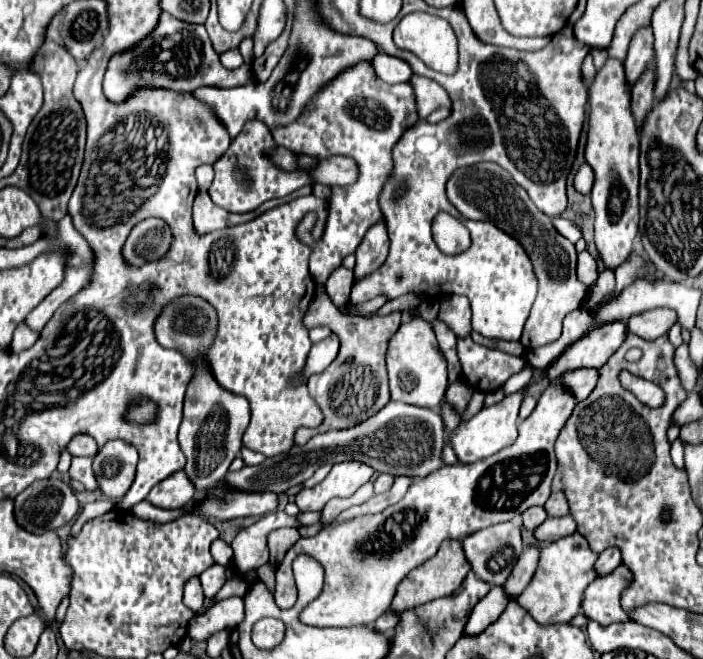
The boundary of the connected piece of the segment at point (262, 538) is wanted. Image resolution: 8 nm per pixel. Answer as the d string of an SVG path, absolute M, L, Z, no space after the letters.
M274 511L264 515L262 519L258 519L256 523L252 523L250 527L242 529L234 541L232 541L232 549L234 549L234 557L232 557L232 565L240 575L246 575L250 571L256 571L258 567L268 563L268 533L280 527L294 527L300 529L300 521L298 517L290 517L284 511Z

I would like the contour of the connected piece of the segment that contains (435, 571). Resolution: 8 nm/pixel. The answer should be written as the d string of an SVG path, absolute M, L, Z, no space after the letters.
M444 541L444 543L440 545L438 553L436 553L430 561L422 563L418 569L410 571L410 573L402 579L402 583L398 585L398 591L396 591L396 597L394 597L390 609L392 609L394 613L402 613L402 611L406 611L406 609L414 609L414 607L418 607L418 605L424 605L424 603L432 601L432 599L436 599L436 597L452 595L452 593L462 585L462 581L464 581L464 577L468 575L468 571L470 571L470 565L468 565L468 561L466 561L466 557L464 557L462 543L460 543L460 541Z

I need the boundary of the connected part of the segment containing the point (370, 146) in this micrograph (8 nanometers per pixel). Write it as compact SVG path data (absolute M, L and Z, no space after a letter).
M360 61L324 83L320 93L306 103L304 113L300 113L290 125L272 129L274 141L294 153L318 155L320 159L348 155L354 157L360 167L360 179L354 183L354 193L346 193L346 201L342 201L342 215L330 215L324 237L310 245L310 269L318 285L326 283L330 273L342 265L342 259L356 251L364 233L382 219L378 197L394 169L392 149L404 131L414 127L418 121L420 117L412 85L386 85L374 73L372 61Z

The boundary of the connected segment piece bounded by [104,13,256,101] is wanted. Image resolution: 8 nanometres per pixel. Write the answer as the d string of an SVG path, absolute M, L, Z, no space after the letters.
M162 13L156 33L146 37L128 53L112 57L104 75L104 93L110 101L122 101L132 89L136 89L136 85L160 85L176 91L194 91L202 85L240 87L252 81L256 81L252 65L244 63L234 71L222 67L204 25L184 23L170 13Z

